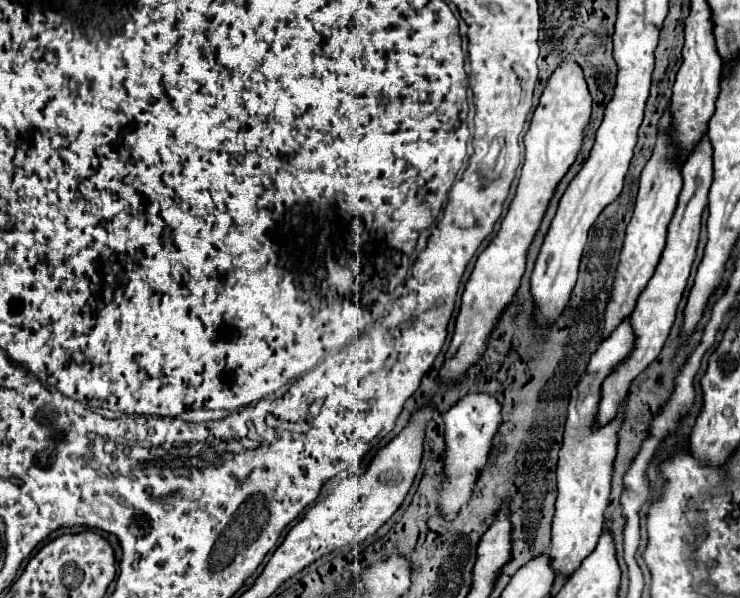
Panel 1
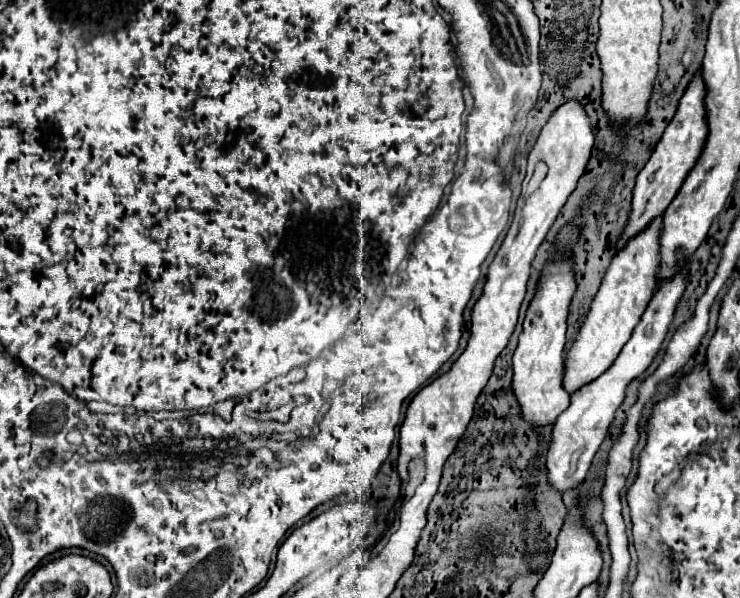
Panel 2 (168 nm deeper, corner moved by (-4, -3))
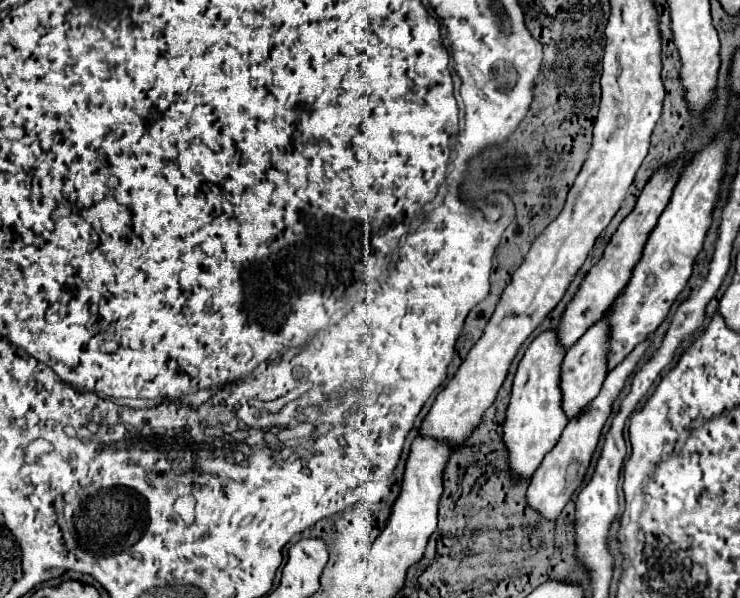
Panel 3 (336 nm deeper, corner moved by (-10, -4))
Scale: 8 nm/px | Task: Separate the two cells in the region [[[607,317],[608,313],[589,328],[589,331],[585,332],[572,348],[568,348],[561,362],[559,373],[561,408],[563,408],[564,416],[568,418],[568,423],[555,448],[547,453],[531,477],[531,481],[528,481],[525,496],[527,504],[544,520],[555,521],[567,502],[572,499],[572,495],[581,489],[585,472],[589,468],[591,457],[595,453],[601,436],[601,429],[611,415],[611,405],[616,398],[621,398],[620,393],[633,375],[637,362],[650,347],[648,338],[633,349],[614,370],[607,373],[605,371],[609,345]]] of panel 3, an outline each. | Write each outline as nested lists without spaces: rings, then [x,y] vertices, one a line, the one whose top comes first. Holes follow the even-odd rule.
[[[608,313],[597,324],[589,328],[589,331],[585,332],[572,348],[568,348],[563,362],[561,362],[559,373],[561,408],[563,408],[564,416],[567,416],[568,421],[575,419],[575,416],[578,416],[594,400],[607,377],[608,373],[605,371],[609,345],[607,317]]]
[[[650,339],[644,340],[641,345],[638,345],[623,362],[620,362],[614,370],[608,372],[605,381],[603,381],[601,391],[591,401],[586,408],[575,416],[575,419],[568,421],[567,426],[561,433],[559,442],[555,445],[553,450],[547,453],[541,465],[535,471],[535,474],[531,477],[531,481],[528,481],[528,487],[526,490],[525,499],[527,504],[542,516],[544,520],[555,521],[561,514],[563,508],[569,500],[572,499],[572,495],[579,489],[583,483],[583,479],[589,468],[591,457],[595,453],[595,448],[601,436],[601,429],[605,426],[607,418],[611,415],[611,405],[614,400],[621,398],[620,393],[623,391],[623,387],[627,381],[633,375],[633,371],[636,368],[636,364],[639,359],[645,354],[650,347]]]

